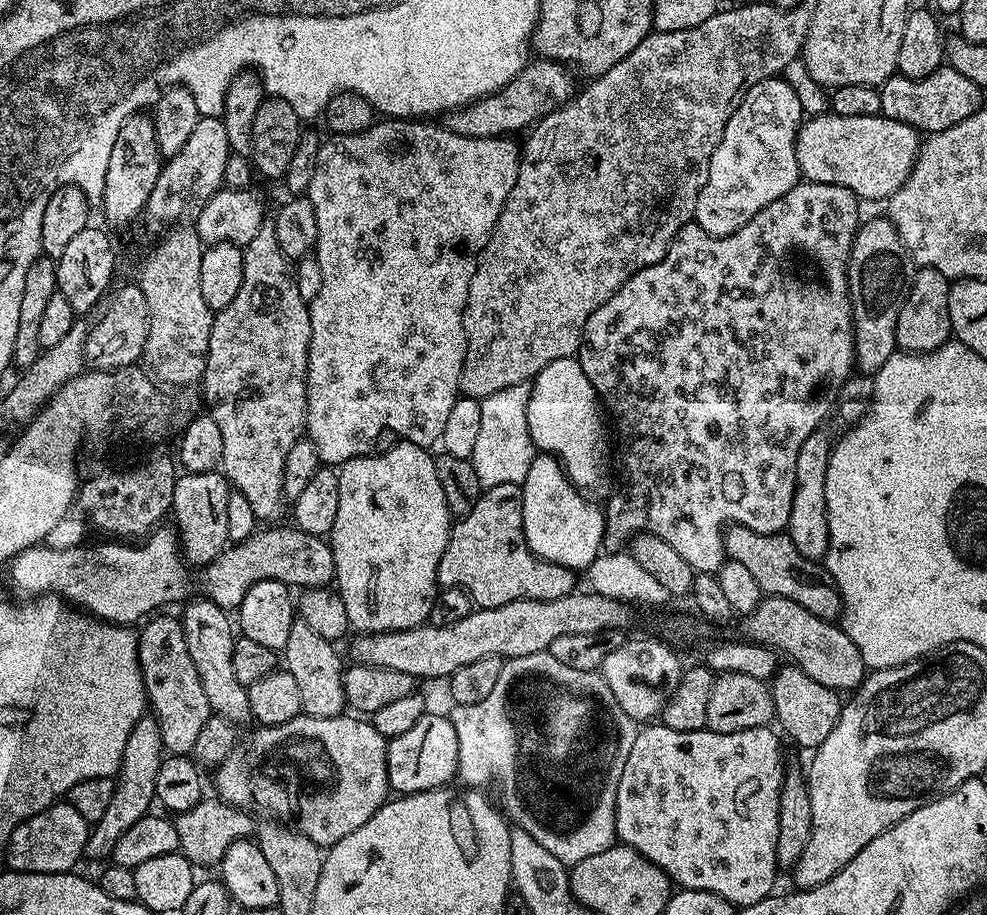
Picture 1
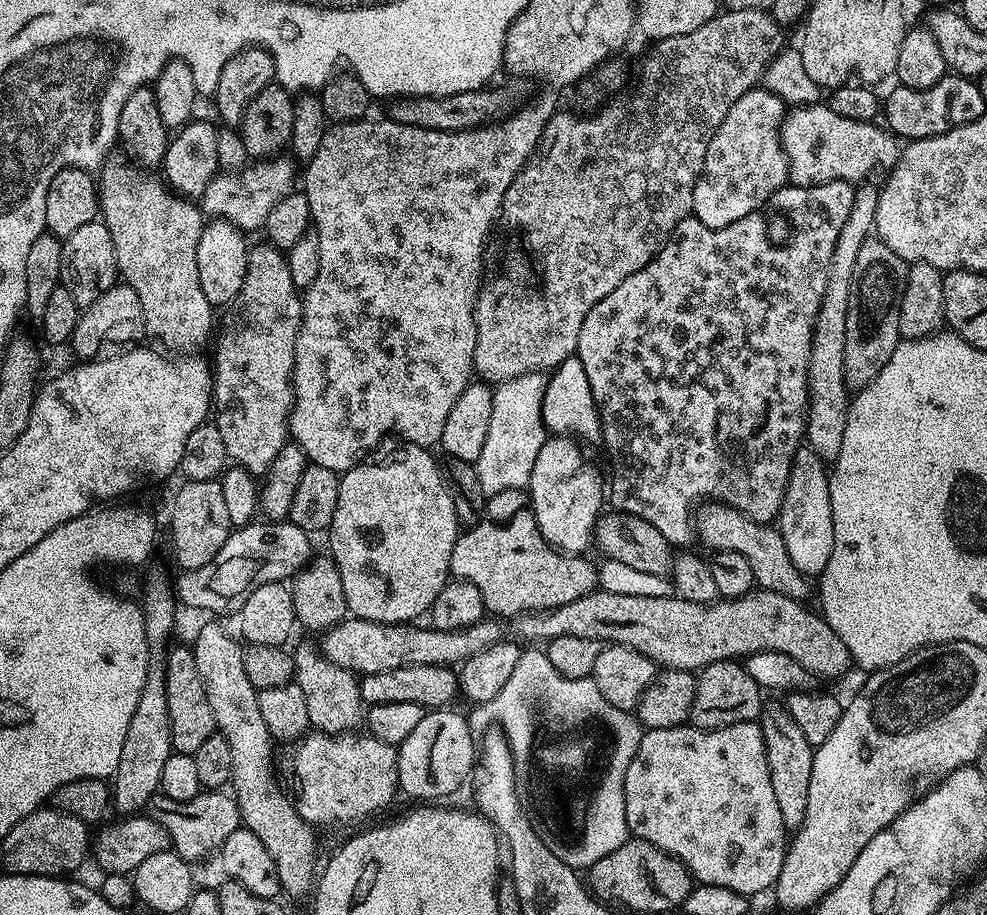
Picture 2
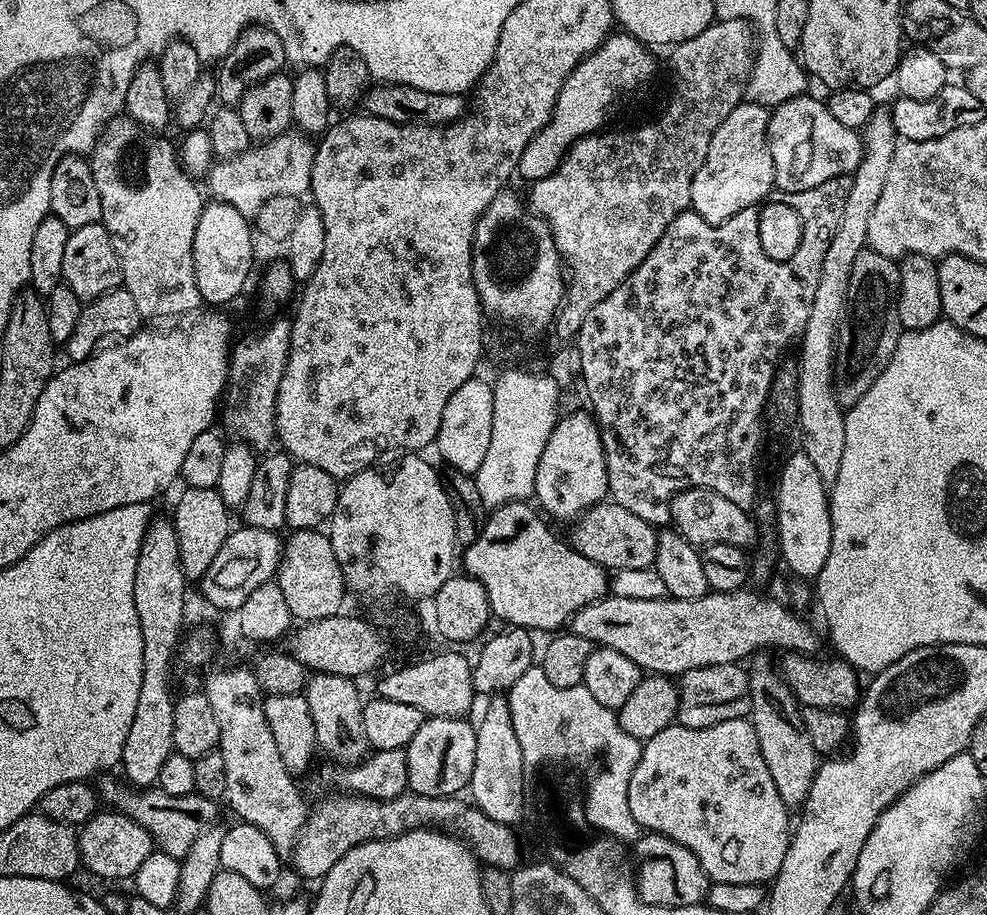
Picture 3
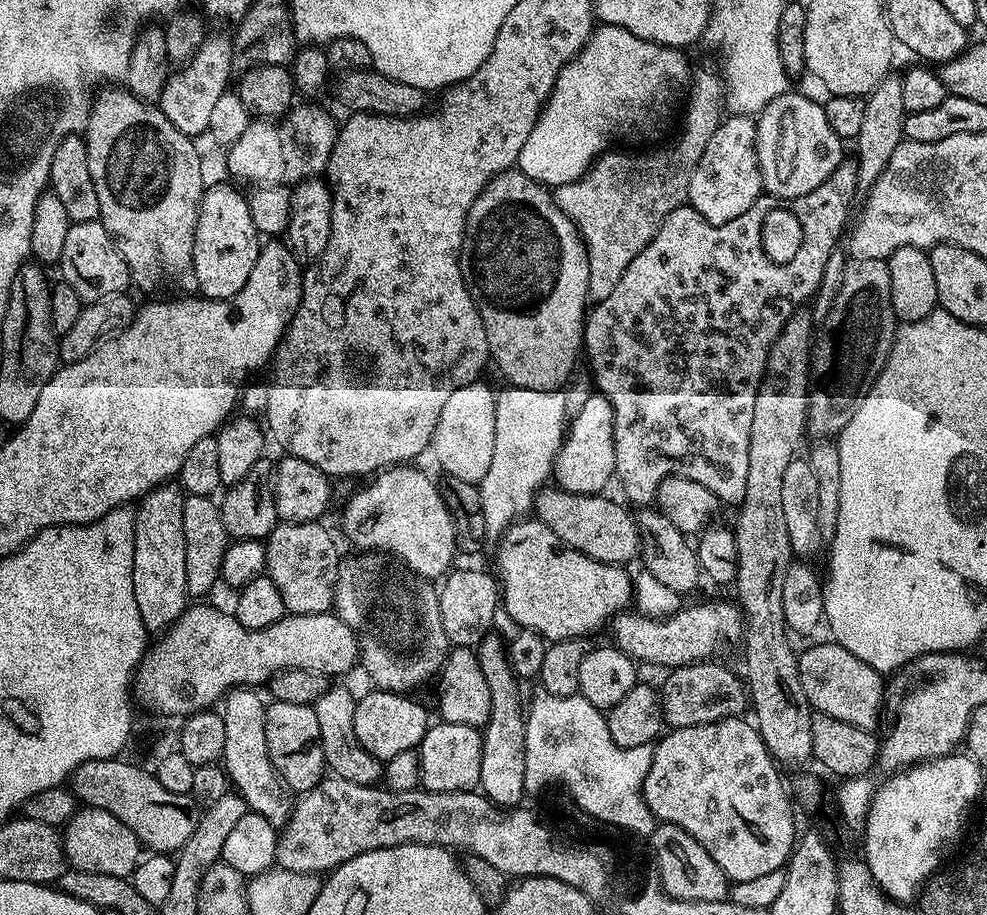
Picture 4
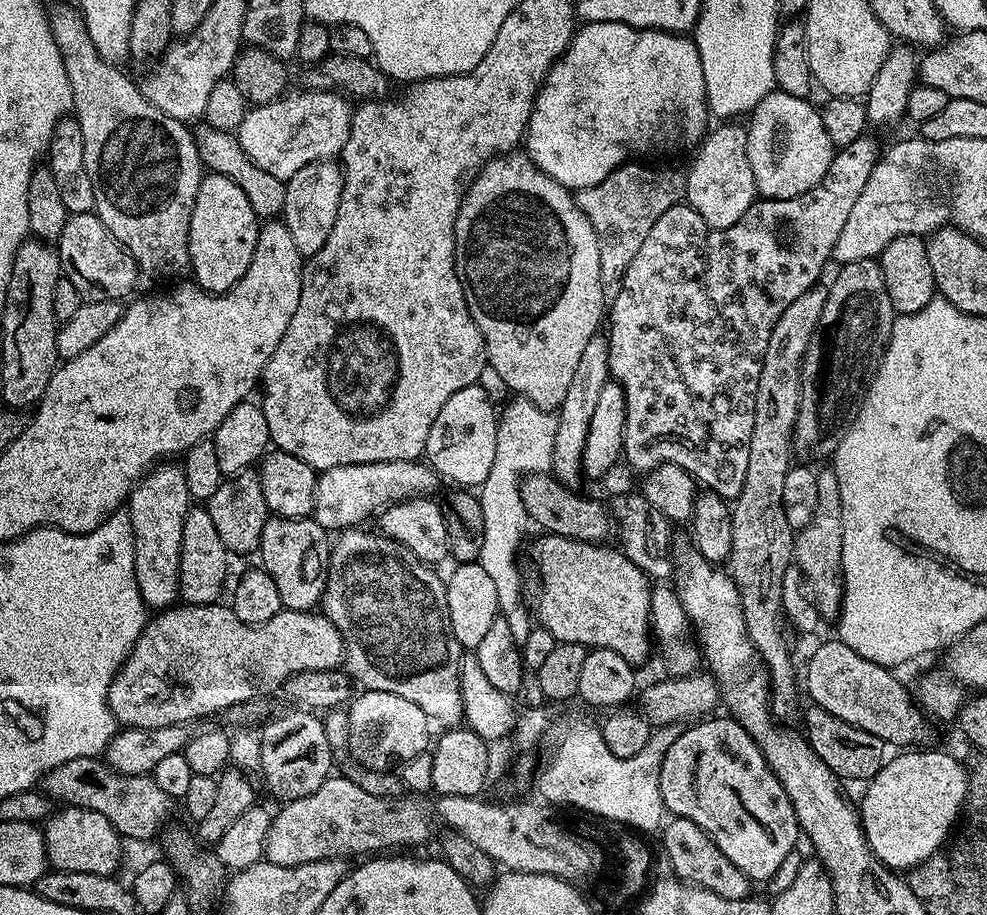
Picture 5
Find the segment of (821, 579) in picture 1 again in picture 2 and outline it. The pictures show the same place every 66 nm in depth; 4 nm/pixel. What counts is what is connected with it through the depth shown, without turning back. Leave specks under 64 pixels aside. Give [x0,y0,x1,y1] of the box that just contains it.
[694,502,809,602]

